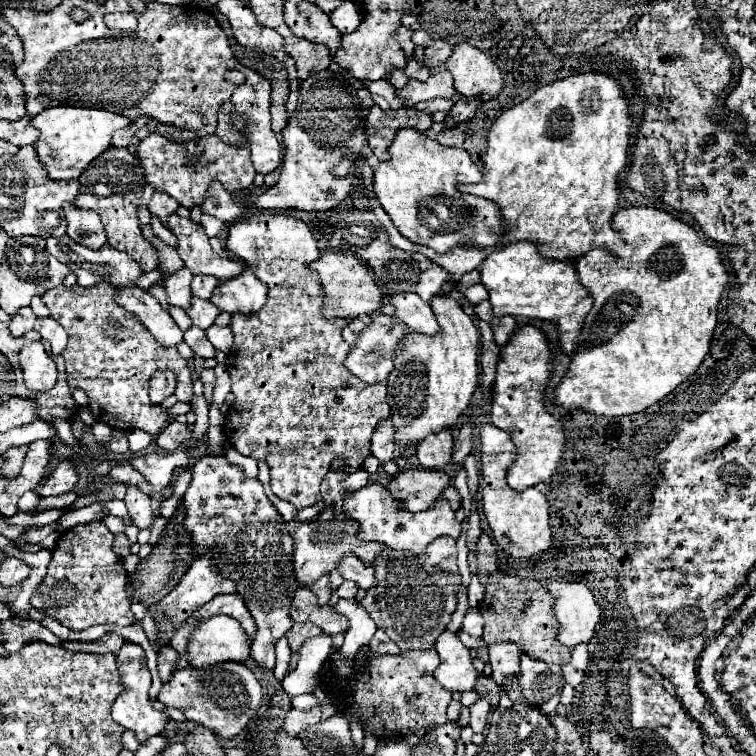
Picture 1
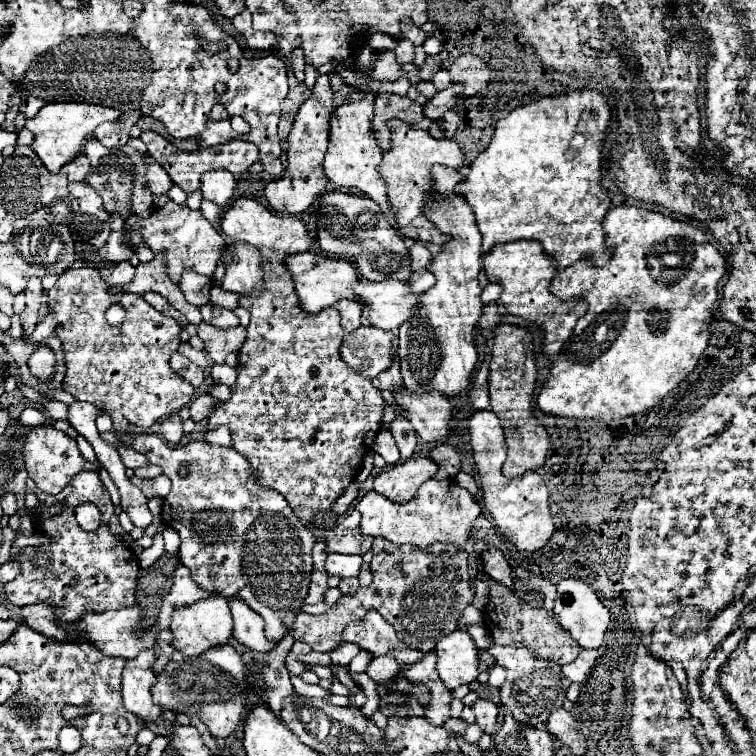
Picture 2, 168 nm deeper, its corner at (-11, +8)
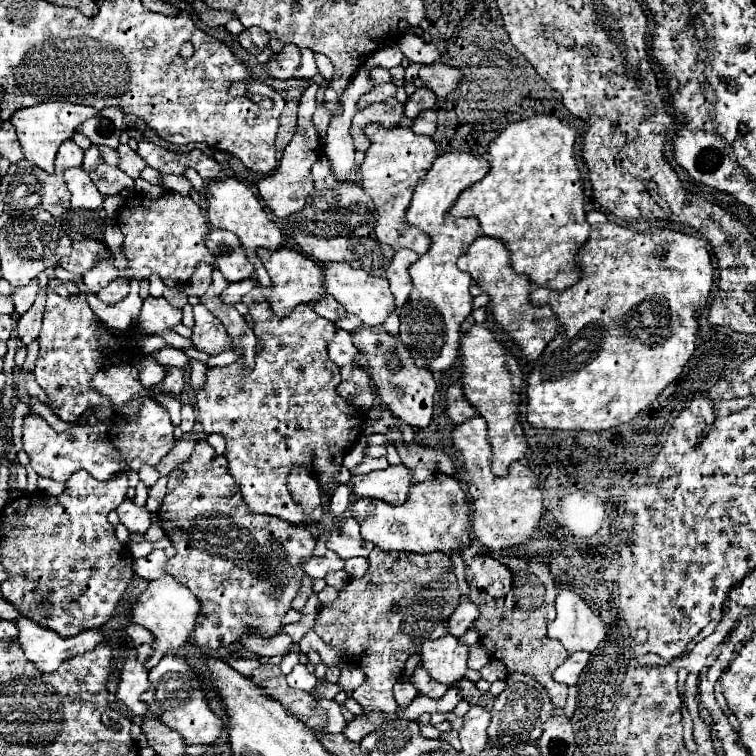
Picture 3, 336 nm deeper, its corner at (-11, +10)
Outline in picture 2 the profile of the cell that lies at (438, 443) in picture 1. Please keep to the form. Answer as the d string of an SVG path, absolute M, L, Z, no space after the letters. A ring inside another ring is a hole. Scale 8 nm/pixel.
M405 387L391 389L393 393L393 407L407 413L413 429L417 431L419 439L425 443L441 443L443 437L449 433L449 419L451 407L447 397L439 393L427 395L411 395Z

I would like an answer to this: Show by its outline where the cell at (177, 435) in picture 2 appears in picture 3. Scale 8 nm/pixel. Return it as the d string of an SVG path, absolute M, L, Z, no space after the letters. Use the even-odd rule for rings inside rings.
M151 399L143 401L137 419L117 415L107 421L99 421L95 427L83 425L63 433L49 427L39 415L29 415L23 419L23 451L29 455L31 467L39 477L47 477L57 483L65 483L79 469L89 471L101 481L113 477L115 473L139 471L143 463L159 463L161 457L171 451L173 443L175 437L171 417L161 405L157 405L157 401Z

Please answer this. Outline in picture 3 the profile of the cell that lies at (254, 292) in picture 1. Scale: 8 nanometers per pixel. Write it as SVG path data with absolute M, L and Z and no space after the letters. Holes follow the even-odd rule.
M213 229L207 235L207 247L211 249L211 253L215 253L217 267L229 283L243 281L243 279L249 279L253 275L255 269L249 263L241 241L233 233Z

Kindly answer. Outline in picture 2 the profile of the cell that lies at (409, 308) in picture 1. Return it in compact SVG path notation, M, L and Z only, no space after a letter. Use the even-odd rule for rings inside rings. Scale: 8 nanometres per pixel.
M361 279L353 285L353 295L357 303L369 307L371 327L385 331L397 329L419 309L417 295L409 291L409 285L405 281L397 279L385 279L379 283Z

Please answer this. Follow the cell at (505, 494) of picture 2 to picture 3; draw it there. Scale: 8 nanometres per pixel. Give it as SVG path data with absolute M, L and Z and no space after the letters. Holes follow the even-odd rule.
M473 417L457 425L453 431L453 445L461 461L458 463L463 465L461 475L465 476L469 485L469 499L477 505L473 511L473 531L479 541L489 549L509 549L525 543L535 531L543 513L543 493L537 475L527 465L517 463L511 467L509 477L495 477L491 473L493 447L487 439L487 423L483 417Z

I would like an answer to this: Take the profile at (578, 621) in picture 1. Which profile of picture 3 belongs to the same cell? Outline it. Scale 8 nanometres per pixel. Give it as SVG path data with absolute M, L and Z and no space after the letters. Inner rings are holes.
M563 587L555 607L557 617L549 623L547 635L561 641L567 651L595 651L607 637L607 625L603 619L573 589Z

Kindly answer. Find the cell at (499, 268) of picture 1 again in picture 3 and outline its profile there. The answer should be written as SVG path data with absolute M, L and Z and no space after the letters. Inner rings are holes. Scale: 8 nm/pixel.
M481 235L477 241L473 241L463 257L459 257L457 267L461 271L471 273L473 281L481 285L481 289L491 297L489 309L493 311L495 321L501 325L503 331L507 331L523 349L529 361L537 361L539 355L545 351L545 347L557 337L559 333L559 319L551 311L549 305L533 305L529 301L529 295L533 291L533 283L527 275L517 275L511 267L511 251L507 245L495 237Z

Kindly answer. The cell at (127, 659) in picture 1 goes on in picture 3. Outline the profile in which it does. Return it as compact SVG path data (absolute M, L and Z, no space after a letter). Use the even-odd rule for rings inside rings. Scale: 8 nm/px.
M137 659L127 661L123 671L121 671L121 681L117 687L117 699L123 701L127 705L127 709L133 711L135 715L143 715L147 711L147 705L139 699L141 693L151 687L147 675L149 675L149 671Z

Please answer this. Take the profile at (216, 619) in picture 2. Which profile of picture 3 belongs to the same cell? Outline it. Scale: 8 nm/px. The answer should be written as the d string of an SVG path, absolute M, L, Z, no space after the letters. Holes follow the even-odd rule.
M165 575L161 579L151 581L147 591L141 593L139 601L133 607L133 621L137 625L147 627L155 635L155 651L173 653L181 649L189 641L191 633L195 631L197 619L201 617L201 605L203 605L201 599L191 595L187 587L175 581L175 577Z

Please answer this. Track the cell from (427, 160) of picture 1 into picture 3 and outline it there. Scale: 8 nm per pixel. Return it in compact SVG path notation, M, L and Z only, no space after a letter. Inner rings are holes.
M369 123L365 127L365 135L371 139L371 147L367 149L367 157L361 165L361 187L375 201L379 213L375 223L375 235L381 243L391 245L395 251L407 247L423 255L431 247L431 237L409 225L405 213L417 181L425 175L425 171L431 167L431 163L435 161L435 157L439 157L441 151L431 137L415 135L411 127L385 129L379 123Z

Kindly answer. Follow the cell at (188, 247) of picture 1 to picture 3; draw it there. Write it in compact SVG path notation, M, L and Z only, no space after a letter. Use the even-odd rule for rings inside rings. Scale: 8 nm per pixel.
M167 191L155 201L141 195L123 201L117 215L117 225L125 235L123 251L129 259L129 271L117 271L113 265L113 257L99 261L95 269L83 275L85 287L93 293L99 293L109 281L117 277L147 279L151 273L159 273L167 287L185 285L201 261L215 261L215 255L209 253L205 245L205 237L211 227L203 209L195 205L191 197L179 195L175 191Z

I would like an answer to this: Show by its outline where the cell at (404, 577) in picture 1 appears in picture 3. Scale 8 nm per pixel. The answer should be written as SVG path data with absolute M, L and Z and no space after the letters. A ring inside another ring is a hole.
M375 547L369 555L369 569L361 579L349 581L349 585L339 591L339 597L333 605L327 605L319 611L313 631L331 647L347 649L351 659L363 669L367 681L353 691L353 699L363 707L363 715L381 709L389 715L395 715L398 709L393 697L393 683L401 679L405 661L413 653L421 653L421 645L429 639L437 639L449 633L449 617L461 601L457 577L453 571L451 557L445 553L407 553L407 551L383 551Z

